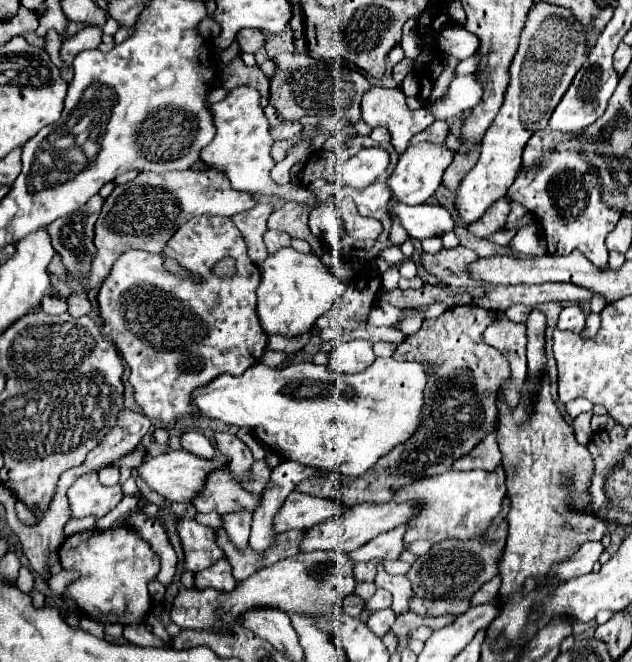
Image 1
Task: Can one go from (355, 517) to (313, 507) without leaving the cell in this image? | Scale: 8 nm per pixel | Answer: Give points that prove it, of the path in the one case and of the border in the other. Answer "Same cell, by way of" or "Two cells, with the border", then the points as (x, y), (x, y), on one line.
Two cells, with the border (304, 531), (311, 529), (311, 526), (315, 526), (315, 524), (320, 524), (329, 518), (343, 514), (345, 510), (348, 510), (348, 507)

